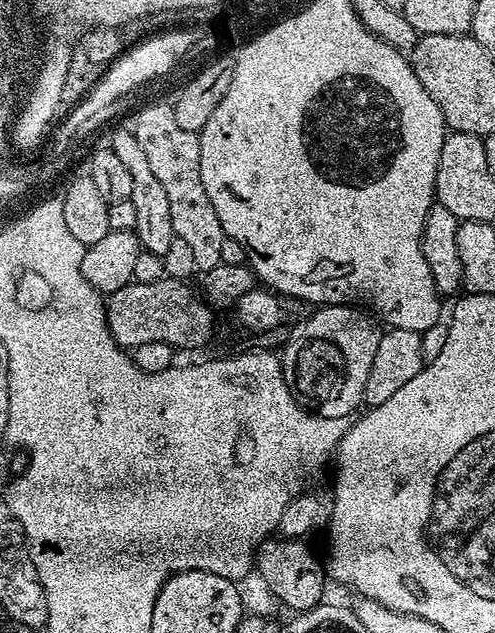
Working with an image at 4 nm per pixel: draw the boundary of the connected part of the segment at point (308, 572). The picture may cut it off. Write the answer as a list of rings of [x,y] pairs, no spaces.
[[[282,535],[276,536],[274,539],[268,539],[259,546],[253,562],[254,568],[259,569],[259,573],[263,576],[263,581],[267,584],[267,589],[280,601],[283,605],[288,605],[291,611],[295,613],[303,613],[306,609],[312,609],[314,605],[320,604],[324,600],[323,592],[329,586],[329,577],[325,572],[324,562],[307,546],[308,542],[303,539],[288,539]]]

